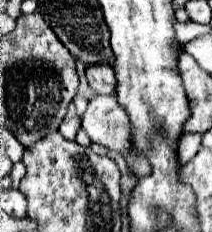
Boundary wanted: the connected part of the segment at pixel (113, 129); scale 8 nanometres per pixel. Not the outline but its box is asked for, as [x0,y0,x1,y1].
[81,95,129,155]

